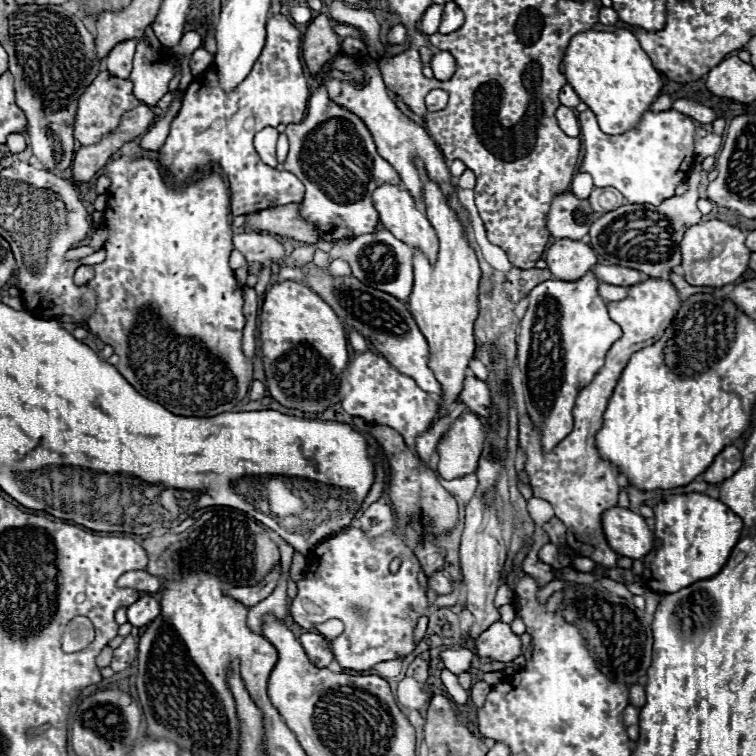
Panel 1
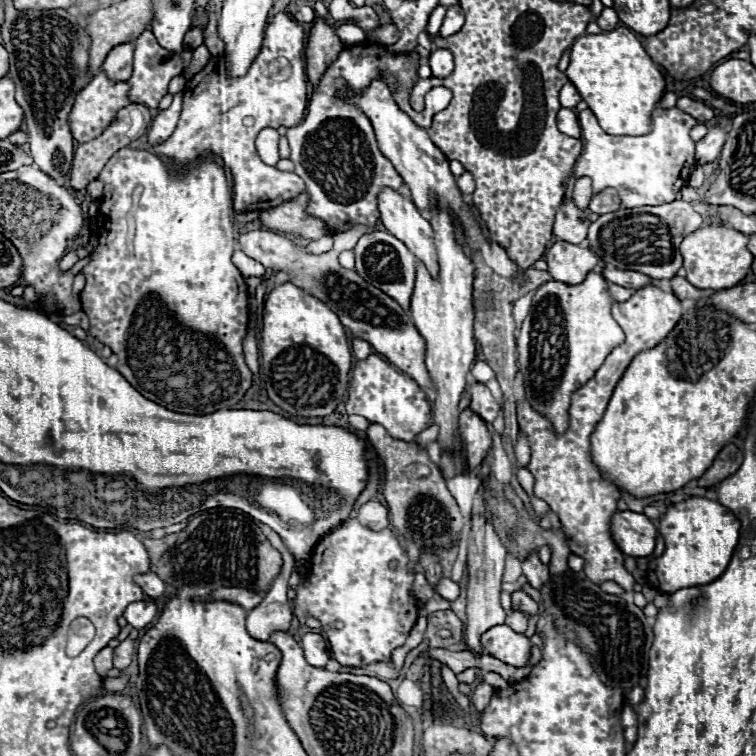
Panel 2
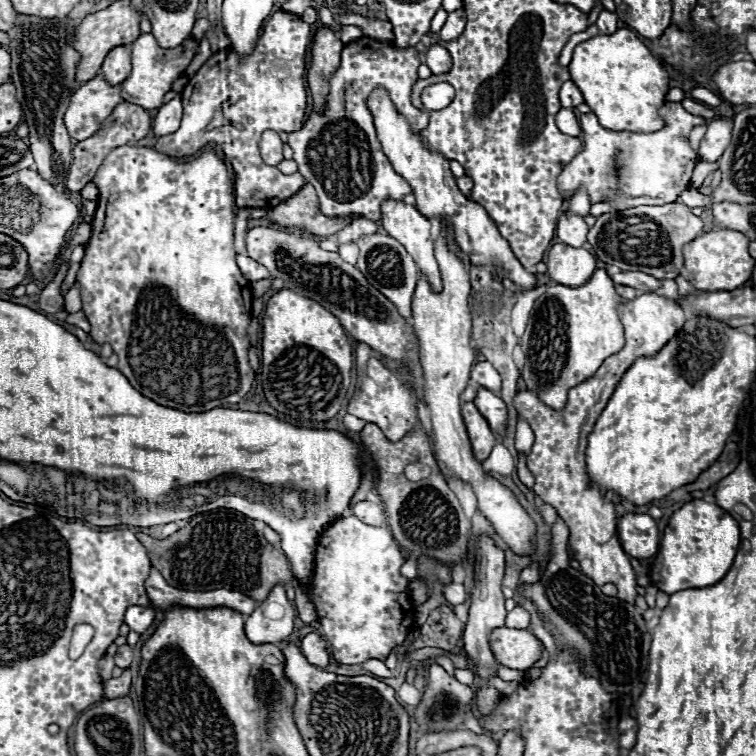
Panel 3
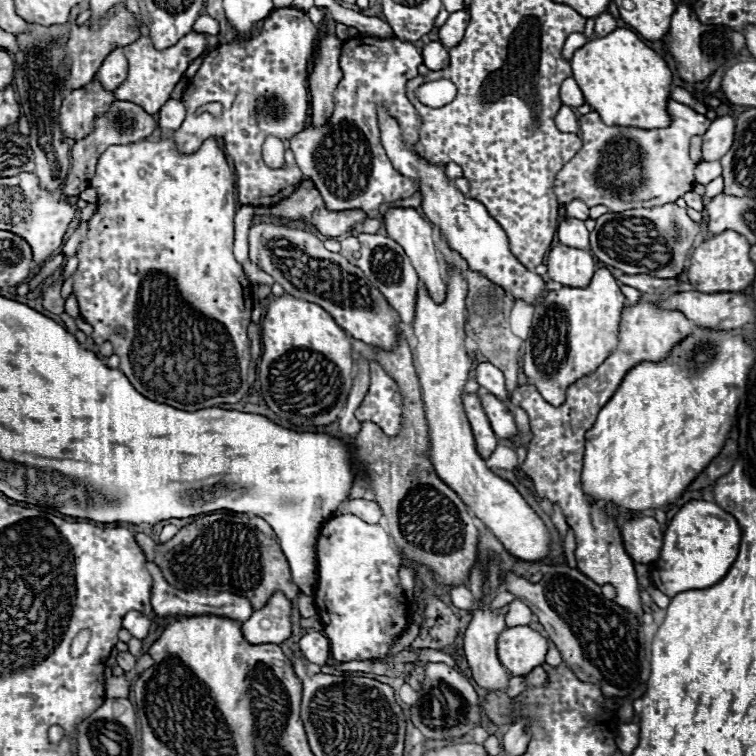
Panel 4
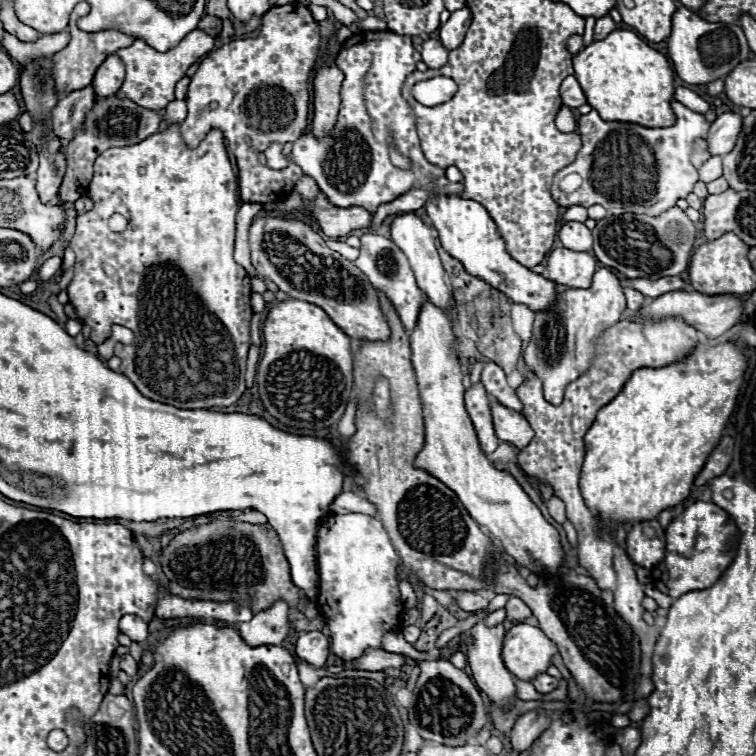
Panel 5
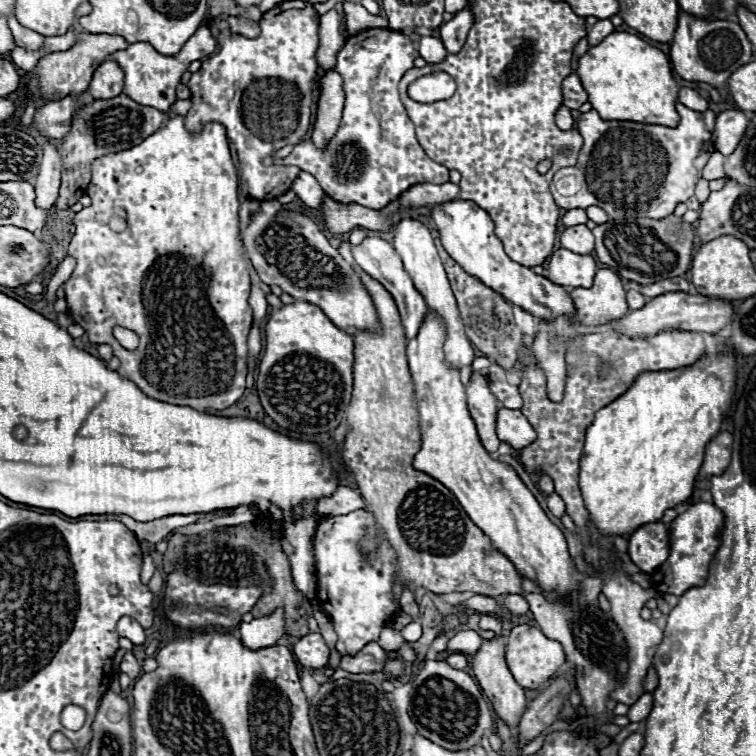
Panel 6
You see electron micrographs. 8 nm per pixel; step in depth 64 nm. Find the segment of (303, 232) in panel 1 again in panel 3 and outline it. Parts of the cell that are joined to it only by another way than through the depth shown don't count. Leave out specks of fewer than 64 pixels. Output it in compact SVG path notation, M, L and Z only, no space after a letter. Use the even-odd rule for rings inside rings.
M310 184L300 188L292 198L270 208L266 218L278 226L300 228L312 236L330 236L352 222L352 218L328 218L318 210L318 196Z

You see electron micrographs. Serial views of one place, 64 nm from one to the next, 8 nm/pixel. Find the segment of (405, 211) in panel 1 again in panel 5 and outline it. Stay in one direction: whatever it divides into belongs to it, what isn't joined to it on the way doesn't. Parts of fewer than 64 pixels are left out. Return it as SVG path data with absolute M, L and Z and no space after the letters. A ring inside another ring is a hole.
M400 212L400 214L394 216L394 220L390 224L390 234L392 234L392 240L396 242L396 246L406 254L406 258L410 262L410 268L414 270L414 276L418 280L418 286L426 294L426 298L434 306L448 308L452 290L444 282L444 268L440 264L440 258L438 258L438 252L436 252L436 246L434 246L432 228L428 224L424 224L414 212Z

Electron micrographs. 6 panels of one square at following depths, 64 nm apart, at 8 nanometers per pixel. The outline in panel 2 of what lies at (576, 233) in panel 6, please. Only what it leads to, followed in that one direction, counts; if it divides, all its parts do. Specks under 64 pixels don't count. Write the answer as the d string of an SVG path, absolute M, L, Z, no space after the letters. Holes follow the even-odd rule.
M564 200L556 210L552 232L566 242L580 244L586 238L588 226L588 210L580 210L572 200Z

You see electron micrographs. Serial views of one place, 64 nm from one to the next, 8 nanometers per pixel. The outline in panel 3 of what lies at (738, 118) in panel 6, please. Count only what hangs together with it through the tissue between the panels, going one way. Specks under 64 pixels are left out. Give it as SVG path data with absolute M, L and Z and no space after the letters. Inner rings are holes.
M712 120L708 124L706 136L700 142L698 158L704 162L716 162L730 142L730 130L732 130L730 120Z

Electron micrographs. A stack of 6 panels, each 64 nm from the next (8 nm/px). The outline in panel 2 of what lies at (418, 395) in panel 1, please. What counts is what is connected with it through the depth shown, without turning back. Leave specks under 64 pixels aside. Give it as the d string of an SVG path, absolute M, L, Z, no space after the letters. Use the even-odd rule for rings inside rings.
M370 354L366 360L358 360L352 370L352 380L348 386L346 412L358 414L370 420L372 424L384 426L390 436L404 442L412 442L430 422L430 402L426 392L408 376L396 372L386 360L378 354Z

